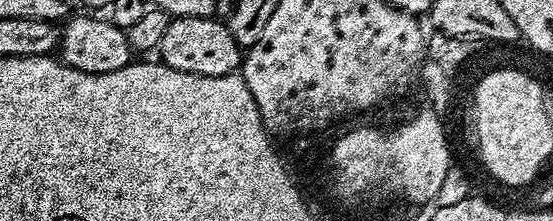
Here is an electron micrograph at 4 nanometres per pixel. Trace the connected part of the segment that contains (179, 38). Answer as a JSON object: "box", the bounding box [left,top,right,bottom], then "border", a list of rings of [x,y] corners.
{"box":[157,16,244,76],"border":[[[176,16],[169,22],[157,49],[158,59],[173,70],[202,76],[229,76],[240,71],[244,53],[222,19],[209,16]]]}

